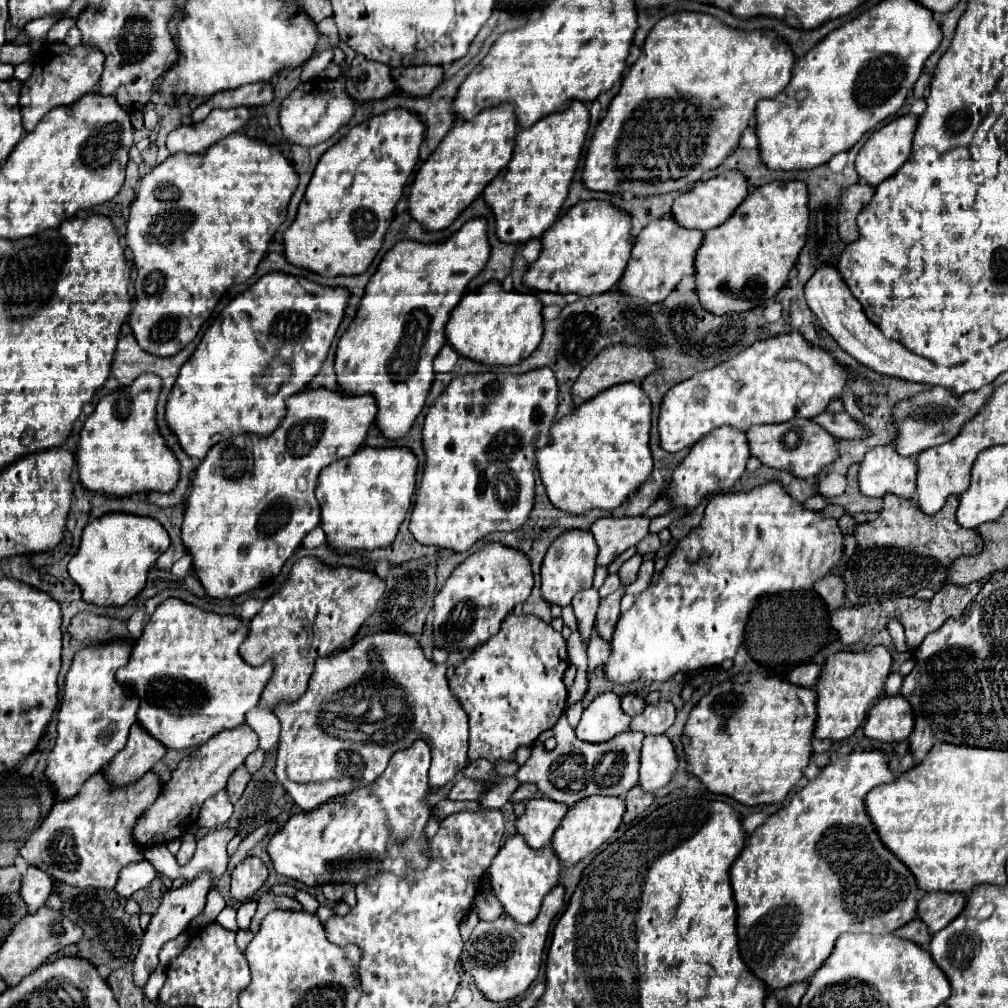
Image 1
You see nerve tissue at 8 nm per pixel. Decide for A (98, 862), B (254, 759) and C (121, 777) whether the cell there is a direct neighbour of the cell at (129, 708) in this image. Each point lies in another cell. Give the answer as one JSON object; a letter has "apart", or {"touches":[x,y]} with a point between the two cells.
{"A":{"touches":[79,788]},"B":"apart","C":{"touches":[122,749]}}

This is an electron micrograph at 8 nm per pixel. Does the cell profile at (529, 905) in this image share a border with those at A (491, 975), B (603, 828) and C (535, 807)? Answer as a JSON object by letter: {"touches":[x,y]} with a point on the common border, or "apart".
{"A":{"touches":[537,912]},"B":{"touches":[555,854]},"C":{"touches":[530,845]}}

